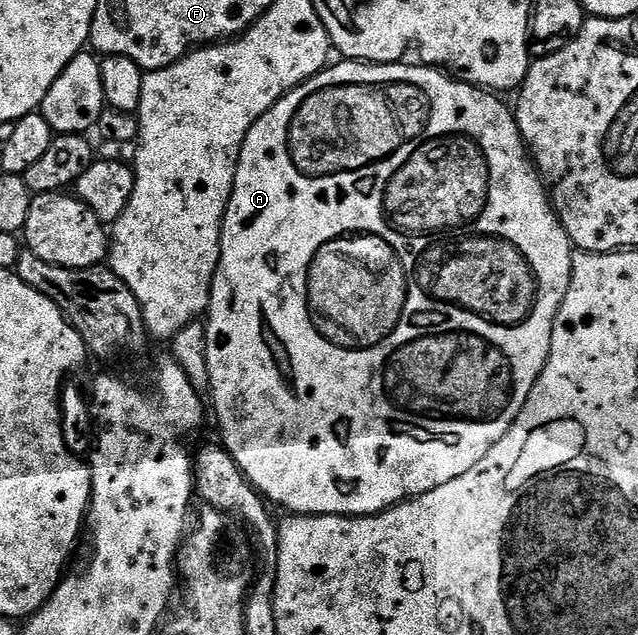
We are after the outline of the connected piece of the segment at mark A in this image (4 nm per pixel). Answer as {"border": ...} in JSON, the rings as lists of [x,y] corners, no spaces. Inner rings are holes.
{"border":[[[339,60],[339,63],[337,63],[337,64],[336,64],[336,66],[334,66],[334,64],[331,64],[331,65],[328,65],[328,66],[327,66],[327,67],[326,67],[326,68],[325,68],[325,69],[324,69],[324,70],[322,70],[322,72],[321,72],[321,73],[320,73],[320,74],[314,74],[314,76],[312,76],[312,78],[310,78],[310,80],[308,80],[308,81],[307,81],[307,82],[302,82],[302,83],[301,83],[301,85],[299,85],[299,86],[296,86],[296,87],[295,87],[295,89],[294,89],[294,90],[290,90],[290,91],[289,91],[289,92],[288,92],[288,94],[287,94],[287,95],[286,95],[286,96],[285,96],[285,97],[283,97],[283,98],[282,98],[282,100],[280,100],[280,101],[279,101],[279,102],[278,102],[278,103],[277,103],[277,104],[276,104],[276,105],[275,105],[275,106],[271,106],[271,107],[270,107],[270,108],[269,108],[269,112],[265,112],[265,113],[264,113],[264,114],[262,114],[262,116],[260,116],[260,118],[259,118],[259,119],[258,119],[258,120],[257,120],[257,121],[255,121],[255,122],[254,122],[254,124],[253,124],[253,125],[252,125],[252,126],[251,126],[251,127],[250,127],[250,128],[249,128],[249,132],[248,132],[248,133],[247,133],[247,135],[246,135],[246,136],[245,136],[245,140],[244,140],[244,141],[243,141],[243,147],[242,147],[242,148],[241,148],[241,152],[240,152],[240,153],[239,153],[239,163],[238,163],[238,164],[237,164],[237,168],[236,168],[236,169],[235,169],[235,183],[234,183],[234,184],[233,184],[233,192],[232,192],[232,193],[231,193],[231,199],[230,199],[230,200],[229,200],[229,204],[228,204],[228,205],[227,205],[227,211],[226,211],[226,212],[225,212],[225,216],[224,216],[224,217],[223,217],[223,231],[222,231],[222,232],[221,232],[221,240],[220,240],[220,241],[219,241],[219,267],[218,267],[218,268],[217,268],[217,272],[216,272],[216,273],[215,273],[215,279],[214,279],[214,280],[213,280],[213,284],[212,284],[212,285],[211,285],[211,299],[210,299],[210,300],[209,300],[209,304],[208,304],[208,305],[207,305],[207,312],[206,312],[206,315],[205,315],[205,325],[206,325],[206,327],[207,327],[207,367],[208,367],[208,368],[209,368],[209,395],[210,395],[210,394],[211,394],[211,402],[212,402],[212,404],[213,404],[213,405],[215,405],[215,418],[216,418],[216,420],[217,420],[217,421],[219,421],[219,430],[220,430],[220,432],[221,432],[221,433],[223,433],[223,439],[221,439],[221,442],[222,442],[222,445],[223,445],[223,446],[224,446],[224,447],[225,447],[225,449],[227,449],[227,451],[228,451],[228,452],[230,452],[230,453],[231,453],[231,455],[232,455],[232,456],[233,456],[233,460],[234,460],[234,461],[235,461],[235,462],[236,462],[236,463],[237,463],[237,464],[238,464],[238,466],[240,466],[240,468],[242,468],[242,470],[243,470],[243,475],[245,475],[245,477],[246,477],[246,478],[248,478],[248,480],[250,480],[250,482],[251,482],[251,484],[252,484],[252,486],[254,486],[254,487],[255,487],[255,489],[256,489],[256,490],[258,490],[258,491],[259,491],[259,493],[260,493],[260,494],[262,494],[262,495],[263,495],[263,497],[264,497],[264,499],[266,499],[266,501],[267,501],[267,502],[268,502],[268,503],[271,503],[271,504],[274,504],[274,502],[276,502],[276,504],[277,504],[277,505],[279,505],[279,506],[284,506],[284,508],[285,508],[285,509],[287,509],[287,512],[290,512],[290,513],[291,513],[291,514],[292,514],[292,515],[296,515],[296,514],[345,514],[345,515],[348,515],[348,516],[362,516],[362,515],[365,515],[365,514],[379,514],[379,513],[381,513],[381,511],[383,511],[383,510],[387,510],[387,509],[389,509],[389,507],[390,507],[390,506],[398,506],[398,505],[399,505],[399,503],[401,503],[401,502],[405,502],[405,501],[407,501],[407,499],[408,499],[408,498],[415,498],[415,497],[416,497],[416,496],[417,496],[417,495],[418,495],[418,494],[424,494],[424,493],[425,493],[425,492],[429,492],[429,491],[430,491],[430,490],[432,490],[432,489],[433,489],[433,488],[441,488],[441,484],[449,484],[449,480],[457,480],[457,479],[458,479],[458,478],[460,478],[460,477],[461,477],[461,476],[465,476],[465,472],[469,472],[469,468],[473,468],[473,464],[477,464],[477,463],[478,463],[478,462],[480,462],[480,461],[481,461],[481,460],[482,460],[482,459],[483,459],[483,457],[484,457],[484,456],[485,456],[485,455],[487,455],[487,453],[488,453],[488,452],[489,452],[489,448],[493,448],[493,447],[494,447],[494,446],[495,446],[495,445],[496,445],[496,444],[497,444],[497,440],[501,440],[501,436],[505,436],[505,432],[509,432],[509,428],[510,428],[510,427],[511,427],[511,426],[512,426],[512,424],[514,424],[514,423],[515,423],[515,418],[516,418],[516,416],[517,416],[517,415],[519,415],[519,413],[520,413],[520,412],[521,412],[521,408],[522,408],[522,407],[523,407],[523,405],[524,405],[524,404],[525,404],[525,400],[526,400],[526,399],[527,399],[527,397],[528,397],[528,396],[529,396],[529,392],[530,392],[530,391],[531,391],[531,389],[532,389],[532,388],[533,388],[533,384],[534,384],[534,383],[535,383],[535,381],[536,381],[536,380],[537,380],[537,379],[538,379],[538,378],[539,378],[539,377],[540,377],[540,376],[541,376],[541,372],[542,372],[542,371],[543,371],[543,369],[544,369],[544,368],[545,368],[545,364],[546,364],[546,363],[547,363],[547,357],[548,357],[548,356],[549,356],[549,352],[550,352],[550,351],[551,351],[551,337],[552,337],[552,336],[553,336],[553,324],[554,324],[554,323],[555,323],[555,317],[556,317],[556,316],[557,316],[557,312],[558,312],[558,311],[559,311],[559,309],[560,309],[560,308],[561,308],[561,304],[562,304],[562,303],[563,303],[563,301],[564,301],[564,300],[565,300],[565,292],[566,292],[566,291],[567,291],[567,289],[568,289],[568,288],[569,288],[569,284],[570,284],[570,283],[571,283],[571,256],[572,256],[572,253],[573,253],[573,247],[572,247],[572,244],[571,244],[571,237],[570,237],[570,236],[568,236],[568,235],[567,235],[567,233],[566,233],[566,232],[565,232],[565,228],[564,228],[564,227],[563,227],[563,225],[561,225],[561,224],[560,224],[560,222],[559,222],[559,218],[558,218],[558,217],[557,217],[557,215],[556,215],[556,214],[555,214],[555,207],[554,207],[554,206],[552,206],[552,204],[551,204],[551,199],[550,199],[550,197],[549,197],[549,195],[548,195],[548,193],[547,193],[547,187],[546,187],[546,186],[544,186],[544,185],[543,185],[543,179],[542,179],[542,178],[540,178],[540,177],[539,177],[539,172],[538,172],[538,170],[536,170],[536,168],[535,168],[535,163],[534,163],[534,161],[533,161],[533,159],[532,159],[532,157],[531,157],[531,155],[530,155],[530,153],[529,153],[529,151],[528,151],[528,149],[527,149],[527,144],[526,144],[526,142],[524,142],[524,140],[523,140],[523,137],[522,137],[522,136],[521,136],[521,132],[520,132],[520,131],[519,131],[519,125],[518,125],[518,124],[517,124],[517,120],[516,120],[516,119],[515,119],[515,115],[514,115],[514,113],[513,113],[513,110],[512,110],[512,107],[511,107],[511,106],[510,106],[510,105],[508,105],[508,103],[507,103],[507,106],[506,106],[506,104],[505,104],[505,103],[503,103],[503,102],[502,102],[502,100],[501,100],[501,99],[499,99],[499,98],[502,98],[502,97],[499,97],[499,96],[496,96],[496,95],[495,95],[495,94],[494,94],[494,93],[491,93],[491,92],[488,92],[488,91],[487,91],[487,90],[486,90],[486,89],[483,89],[483,88],[480,88],[480,87],[478,87],[478,86],[470,86],[470,84],[468,84],[468,83],[467,83],[467,82],[461,82],[461,81],[459,81],[459,79],[458,79],[458,78],[456,78],[456,77],[454,77],[454,76],[448,76],[448,75],[447,75],[447,74],[446,74],[446,73],[444,73],[444,71],[443,71],[443,70],[442,70],[442,69],[439,69],[439,68],[432,68],[432,67],[430,67],[430,66],[424,66],[424,65],[422,65],[422,64],[414,64],[414,65],[415,65],[415,66],[407,66],[407,65],[408,65],[408,64],[372,64],[372,63],[370,63],[370,62],[356,62],[356,61],[354,61],[354,60]]]}

